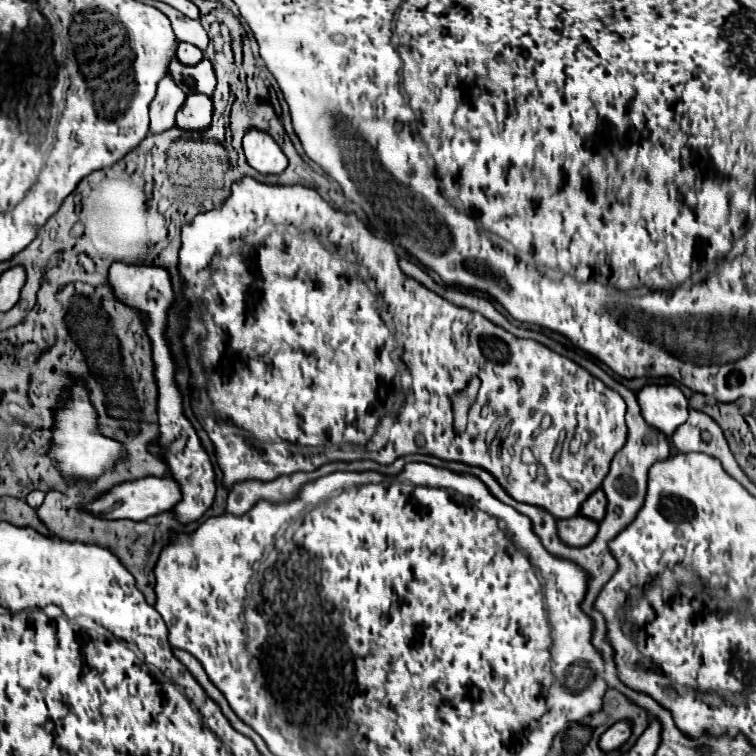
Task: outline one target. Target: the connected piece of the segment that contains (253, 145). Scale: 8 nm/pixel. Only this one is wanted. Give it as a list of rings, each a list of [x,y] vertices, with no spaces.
[[[250,128],[244,136],[242,146],[248,164],[262,174],[280,174],[288,166],[286,154],[264,130]]]

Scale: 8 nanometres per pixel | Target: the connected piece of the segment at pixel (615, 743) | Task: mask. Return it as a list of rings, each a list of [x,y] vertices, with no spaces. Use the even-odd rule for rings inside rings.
[[[620,720],[616,724],[612,724],[602,736],[600,736],[600,748],[610,752],[620,748],[632,734],[632,722],[630,720]]]

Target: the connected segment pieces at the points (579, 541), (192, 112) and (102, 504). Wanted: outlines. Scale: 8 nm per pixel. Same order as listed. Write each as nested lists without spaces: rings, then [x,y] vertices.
[[[572,516],[568,520],[558,520],[558,536],[568,546],[586,546],[598,532],[598,522],[586,516]]]
[[[192,92],[186,96],[186,102],[176,116],[176,126],[184,130],[204,130],[210,126],[212,114],[214,114],[212,98],[200,92]]]
[[[152,476],[152,478],[136,480],[136,482],[124,482],[116,488],[112,488],[108,494],[98,498],[96,502],[92,502],[88,508],[92,512],[96,512],[96,516],[106,516],[110,520],[116,520],[116,518],[146,520],[148,516],[154,516],[154,514],[174,508],[180,500],[182,500],[180,484],[176,484],[176,480],[172,480],[172,476],[162,476],[162,478]]]

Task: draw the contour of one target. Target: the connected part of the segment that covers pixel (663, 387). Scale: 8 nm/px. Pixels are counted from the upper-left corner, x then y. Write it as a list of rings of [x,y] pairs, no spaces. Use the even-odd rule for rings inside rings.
[[[648,384],[638,394],[644,420],[666,436],[688,418],[688,400],[676,384]]]

